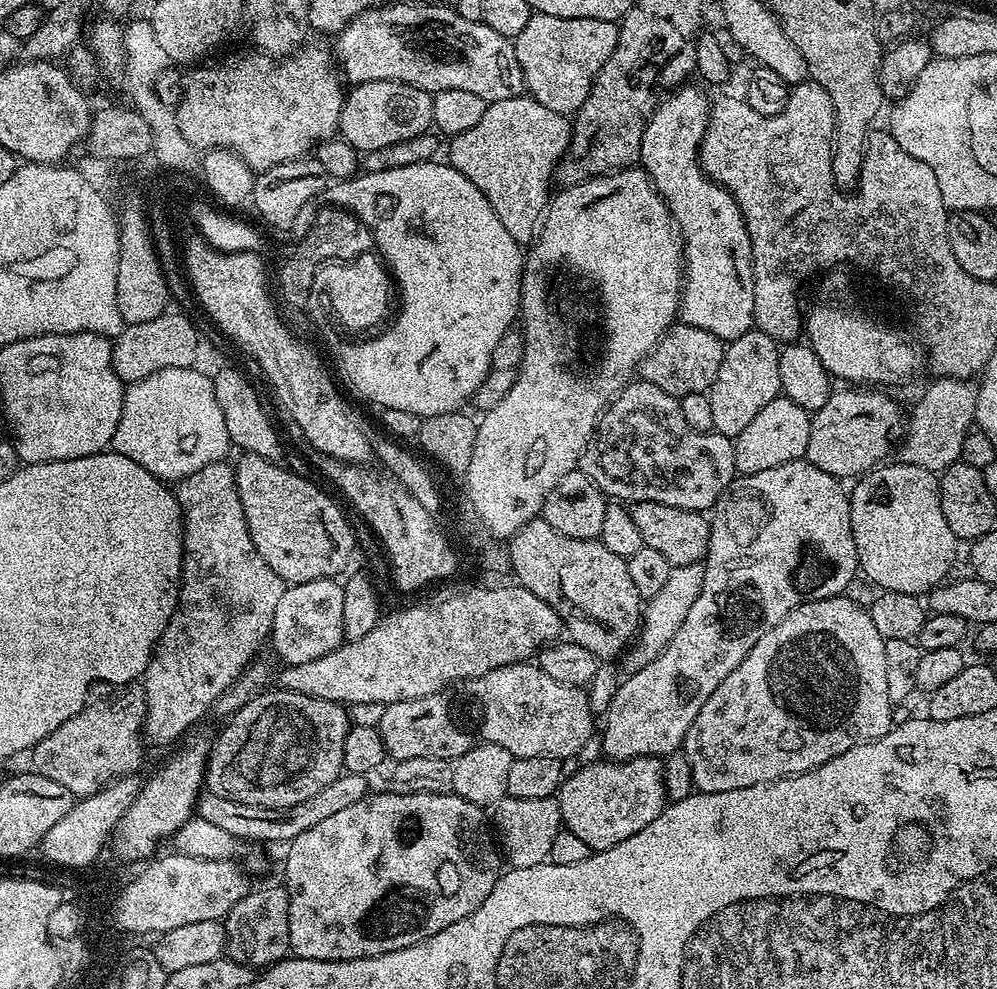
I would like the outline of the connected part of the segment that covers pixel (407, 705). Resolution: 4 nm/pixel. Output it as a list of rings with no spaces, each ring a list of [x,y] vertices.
[[[444,692],[426,694],[413,700],[399,700],[384,705],[380,737],[384,751],[393,761],[406,758],[442,758],[454,762],[466,754],[474,743],[474,737],[466,729],[460,728],[458,721],[452,717],[452,708],[448,705]]]

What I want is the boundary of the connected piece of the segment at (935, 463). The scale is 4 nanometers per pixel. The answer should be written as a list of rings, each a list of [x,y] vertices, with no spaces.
[[[949,376],[933,381],[913,406],[912,416],[910,412],[910,423],[899,445],[898,456],[900,452],[899,459],[905,464],[922,466],[939,474],[960,460],[962,438],[966,438],[966,434],[974,428],[978,387],[971,379],[959,380]]]

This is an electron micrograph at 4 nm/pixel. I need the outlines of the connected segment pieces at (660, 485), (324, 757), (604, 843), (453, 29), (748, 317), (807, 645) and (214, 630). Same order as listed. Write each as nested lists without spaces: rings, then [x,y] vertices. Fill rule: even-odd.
[[[641,379],[627,384],[612,401],[596,429],[596,435],[584,447],[578,468],[586,474],[586,478],[590,478],[590,482],[594,482],[594,486],[598,486],[605,497],[613,501],[632,504],[662,502],[662,506],[674,506],[678,510],[701,514],[715,509],[720,495],[738,475],[734,462],[733,437],[723,436],[715,430],[694,430],[686,422],[677,397],[666,394],[666,390],[658,390],[658,386]]]
[[[265,690],[252,697],[238,711],[227,717],[224,729],[211,745],[208,767],[204,770],[207,791],[222,798],[234,798],[250,806],[285,808],[306,802],[318,790],[330,786],[334,778],[342,774],[344,767],[344,743],[350,727],[350,712],[343,704],[335,704],[322,698],[310,698],[306,694],[294,694],[283,690]]]
[[[639,756],[633,760],[613,760],[600,758],[597,764],[588,764],[576,773],[565,775],[564,783],[558,793],[563,827],[574,833],[592,852],[610,850],[610,846],[618,846],[618,842],[626,842],[642,830],[642,826],[650,826],[654,818],[666,807],[664,794],[664,765],[657,757]]]
[[[388,4],[385,8],[375,6],[365,10],[364,13],[354,17],[344,29],[335,33],[336,48],[334,47],[334,60],[338,65],[339,71],[342,73],[345,81],[349,80],[349,85],[355,86],[365,84],[366,82],[382,82],[389,80],[390,82],[402,82],[409,84],[415,88],[420,88],[424,92],[438,93],[442,90],[467,90],[478,94],[478,98],[487,100],[505,100],[506,98],[514,98],[515,96],[525,95],[524,75],[522,74],[522,66],[518,66],[518,54],[516,53],[515,43],[509,37],[498,34],[498,30],[490,30],[490,26],[486,26],[483,20],[478,22],[469,22],[466,18],[462,18],[456,12],[455,7],[444,4]]]
[[[677,87],[661,99],[642,134],[638,164],[666,202],[682,241],[684,279],[679,319],[731,342],[753,331],[756,322],[750,234],[738,202],[700,169],[700,139],[708,123],[710,100],[704,97],[703,87],[688,87]]]
[[[851,595],[831,596],[825,600],[811,600],[805,604],[799,604],[774,630],[766,630],[758,642],[754,642],[754,650],[742,658],[742,662],[721,682],[718,690],[706,698],[706,706],[694,718],[690,730],[686,730],[686,738],[682,745],[682,751],[690,762],[690,770],[694,774],[694,789],[698,792],[721,792],[722,790],[742,790],[746,786],[758,786],[771,780],[781,780],[787,776],[797,776],[803,772],[814,770],[830,758],[838,758],[846,754],[855,744],[864,744],[868,740],[882,738],[890,729],[892,723],[892,699],[886,694],[886,646],[882,634],[878,634],[874,622],[870,622],[870,614],[862,603],[855,604]]]
[[[221,462],[202,466],[202,470],[198,470],[187,476],[185,480],[179,481],[175,485],[174,491],[176,501],[180,503],[180,513],[184,516],[184,566],[180,573],[180,597],[176,603],[176,609],[166,626],[166,630],[160,635],[160,641],[157,642],[156,648],[152,651],[152,657],[142,677],[142,687],[148,707],[142,736],[149,745],[174,743],[187,728],[194,727],[208,711],[211,713],[215,709],[217,698],[248,669],[249,664],[257,659],[256,651],[263,644],[265,647],[266,641],[271,637],[274,626],[274,610],[278,610],[278,602],[286,587],[283,578],[274,570],[270,570],[270,566],[262,558],[262,554],[258,554],[258,550],[250,538],[250,530],[244,517],[240,495],[236,489],[236,473],[231,463]]]

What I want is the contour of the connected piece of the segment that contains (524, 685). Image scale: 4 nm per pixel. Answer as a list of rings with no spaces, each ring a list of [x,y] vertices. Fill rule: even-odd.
[[[539,663],[498,666],[498,670],[467,681],[466,688],[480,703],[481,737],[502,746],[514,758],[554,758],[564,762],[567,756],[578,755],[592,736],[594,711],[589,693],[550,678]]]

